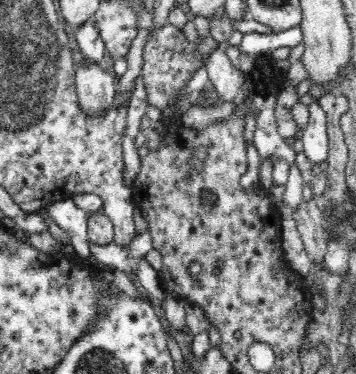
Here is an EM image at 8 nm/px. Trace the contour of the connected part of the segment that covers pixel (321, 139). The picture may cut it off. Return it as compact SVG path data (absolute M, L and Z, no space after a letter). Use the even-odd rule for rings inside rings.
M319 103L311 106L311 121L307 128L298 136L303 144L303 155L311 164L312 173L317 173L316 168L327 163L329 151L329 135L327 134L327 123L325 113Z

